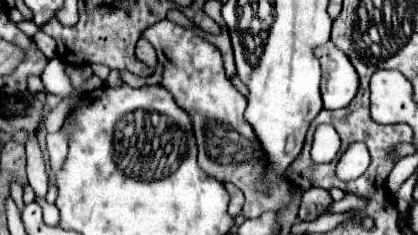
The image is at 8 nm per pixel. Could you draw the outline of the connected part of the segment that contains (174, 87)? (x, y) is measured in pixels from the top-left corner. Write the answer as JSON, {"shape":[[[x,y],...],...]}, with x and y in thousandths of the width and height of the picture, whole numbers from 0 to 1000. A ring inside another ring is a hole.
{"shape":[[[400,81],[352,115],[337,157],[352,166],[376,217],[376,251],[390,285],[385,370],[395,370],[414,404],[419,438],[447,472],[462,523],[476,626],[476,711],[519,770],[548,770],[581,813],[586,872],[577,915],[586,932],[620,923],[634,898],[677,889],[696,855],[691,779],[667,779],[667,796],[658,796],[648,830],[620,830],[605,796],[610,762],[634,719],[634,660],[600,532],[581,498],[591,421],[538,328],[524,209],[495,166],[476,157],[462,123],[433,115]]]}

